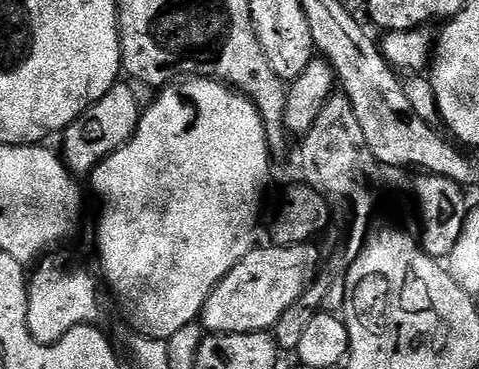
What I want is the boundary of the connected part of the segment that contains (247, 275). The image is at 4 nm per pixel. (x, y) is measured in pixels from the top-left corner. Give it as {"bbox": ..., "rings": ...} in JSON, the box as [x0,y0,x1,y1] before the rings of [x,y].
{"bbox":[201,244,321,334],"rings":[[[272,244],[262,250],[256,248],[243,257],[213,288],[209,300],[203,305],[201,323],[211,334],[257,334],[270,331],[278,324],[285,310],[306,292],[306,288],[319,273],[321,257],[315,244],[280,246]]]}

